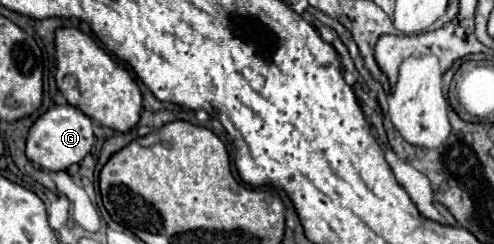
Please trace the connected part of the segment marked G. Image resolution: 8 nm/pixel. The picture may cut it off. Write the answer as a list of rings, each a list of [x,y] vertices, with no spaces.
[[[55,105],[31,125],[27,133],[27,157],[33,165],[47,171],[63,171],[73,163],[79,163],[93,147],[93,123],[91,119],[73,105]]]

